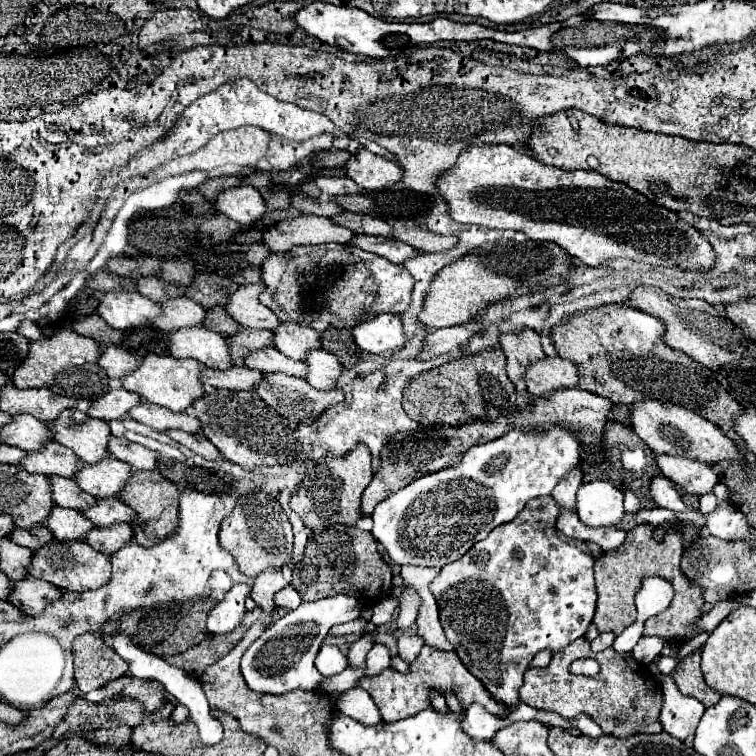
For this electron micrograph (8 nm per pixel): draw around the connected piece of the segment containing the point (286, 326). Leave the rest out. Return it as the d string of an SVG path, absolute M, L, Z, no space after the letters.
M280 322L274 330L274 348L278 348L282 354L286 354L292 360L304 360L304 354L308 350L320 348L320 334L308 326L296 324L296 322Z

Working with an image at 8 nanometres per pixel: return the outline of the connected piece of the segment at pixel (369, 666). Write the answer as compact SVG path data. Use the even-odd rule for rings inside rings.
M336 594L330 598L322 598L318 602L302 602L296 610L290 610L288 614L284 614L282 618L272 622L268 626L268 630L264 630L264 634L244 652L242 674L244 674L248 688L262 692L262 694L286 694L288 690L314 690L314 688L324 688L326 692L344 694L344 692L356 688L362 676L378 674L378 672L386 670L390 666L390 652L382 644L374 644L374 648L368 652L366 666L354 668L354 670L346 668L348 658L336 644L324 642L324 646L322 646L322 640L326 638L326 634L332 626L350 622L358 616L360 616L358 602L346 594ZM314 660L316 660L316 666L314 666ZM322 674L330 676L330 678L322 678ZM334 674L338 674L338 676L334 676Z

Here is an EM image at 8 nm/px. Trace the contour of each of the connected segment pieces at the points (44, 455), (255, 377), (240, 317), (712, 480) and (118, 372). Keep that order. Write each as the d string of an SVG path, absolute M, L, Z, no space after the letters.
M46 442L42 450L26 452L22 460L24 462L20 462L20 466L26 472L46 474L46 476L56 474L64 478L72 478L72 474L76 474L76 470L82 464L80 460L76 460L76 454L72 454L72 450L60 446L58 442Z
M232 366L228 370L214 370L202 368L202 382L214 388L228 388L228 390L254 390L256 382L262 378L260 372L250 370L246 366Z
M242 284L242 286L238 286L236 292L228 294L228 302L224 304L224 310L240 326L272 330L272 326L276 326L278 318L270 308L260 304L260 300L258 300L260 290L264 290L264 288L260 288L260 284Z
M656 454L656 464L666 478L680 484L688 494L708 494L718 482L718 474L710 464L700 460L690 460L684 456Z
M108 346L100 358L96 360L96 364L110 376L110 378L122 378L124 374L132 372L136 368L138 358L134 354L130 354L124 348L116 348L116 346Z

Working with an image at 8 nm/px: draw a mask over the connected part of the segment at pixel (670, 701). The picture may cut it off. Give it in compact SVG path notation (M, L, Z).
M670 674L664 676L662 682L662 694L664 694L664 704L660 710L660 724L664 726L664 732L680 738L682 742L690 736L694 736L696 726L706 710L706 706L690 696L684 696Z

